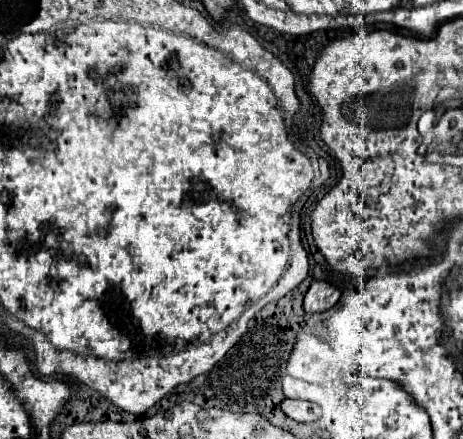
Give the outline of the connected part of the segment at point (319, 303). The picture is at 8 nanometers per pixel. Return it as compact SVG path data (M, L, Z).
M314 280L304 296L304 310L306 312L324 312L338 302L340 294L342 292L336 286L332 286L330 282Z

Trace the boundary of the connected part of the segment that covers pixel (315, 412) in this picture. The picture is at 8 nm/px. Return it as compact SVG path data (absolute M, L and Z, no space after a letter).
M284 398L282 400L282 412L298 422L312 422L320 416L320 406L314 402L306 402L306 400L292 400L292 398Z

